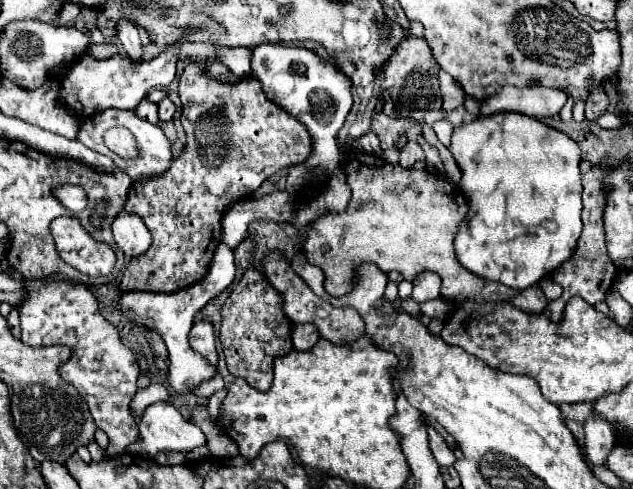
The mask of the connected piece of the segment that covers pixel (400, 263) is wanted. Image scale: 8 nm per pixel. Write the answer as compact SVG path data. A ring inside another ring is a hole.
M350 150L344 154L342 160L342 172L346 174L346 184L352 190L352 200L342 214L328 214L320 216L314 220L308 228L308 238L304 242L304 252L306 260L326 274L326 292L332 296L344 296L354 288L354 280L358 276L358 266L364 262L376 264L384 274L396 270L400 272L406 280L414 280L416 274L424 270L432 270L440 274L442 278L442 298L446 300L472 300L476 304L486 304L486 302L504 302L510 300L510 296L516 294L516 290L500 284L500 282L490 282L484 280L472 272L468 272L456 258L454 254L454 236L458 232L458 222L466 218L468 212L468 202L460 194L458 186L448 182L446 176L442 174L432 174L426 168L402 168L402 166L392 166L380 156L370 156L368 152L362 150Z

